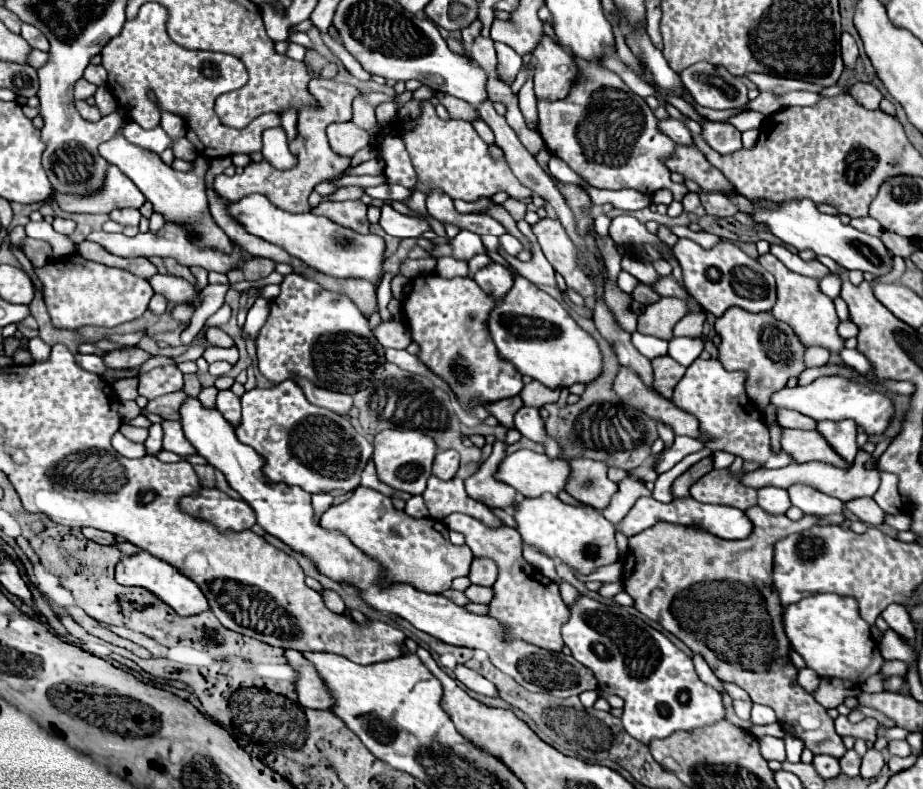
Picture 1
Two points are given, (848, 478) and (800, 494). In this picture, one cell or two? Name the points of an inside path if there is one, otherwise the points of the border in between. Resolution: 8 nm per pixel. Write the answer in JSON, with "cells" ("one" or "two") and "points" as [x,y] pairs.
{"cells":"two","points":[[788,490],[792,485],[803,483],[814,486],[818,491],[827,493],[843,501],[845,504]]}

